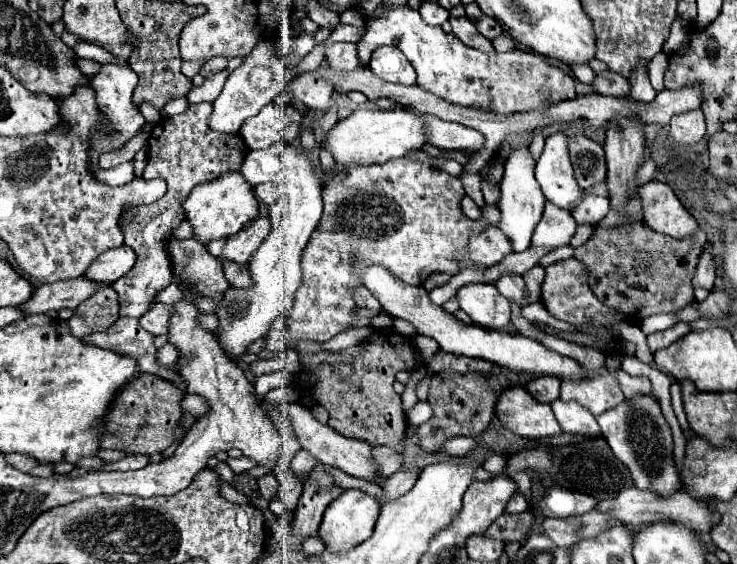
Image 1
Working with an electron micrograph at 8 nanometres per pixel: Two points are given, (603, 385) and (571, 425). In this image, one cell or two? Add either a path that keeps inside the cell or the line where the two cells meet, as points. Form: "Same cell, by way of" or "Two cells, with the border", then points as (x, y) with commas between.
Two cells, with the border (559, 399), (565, 402), (574, 400), (596, 417)

